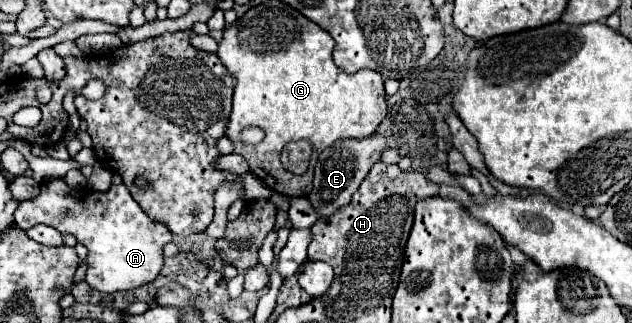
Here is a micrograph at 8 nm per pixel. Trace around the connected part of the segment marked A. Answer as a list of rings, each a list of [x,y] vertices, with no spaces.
[[[52,178],[44,184],[40,184],[40,194],[34,200],[20,202],[16,210],[16,226],[22,230],[32,228],[34,224],[52,226],[61,234],[74,234],[78,242],[82,242],[88,248],[88,272],[86,282],[100,290],[100,292],[116,292],[116,290],[132,290],[138,288],[150,280],[154,280],[162,268],[162,246],[172,240],[170,230],[152,220],[142,212],[142,208],[136,204],[136,200],[130,196],[128,188],[124,184],[112,186],[108,192],[88,192],[84,188],[70,188],[62,178]]]

